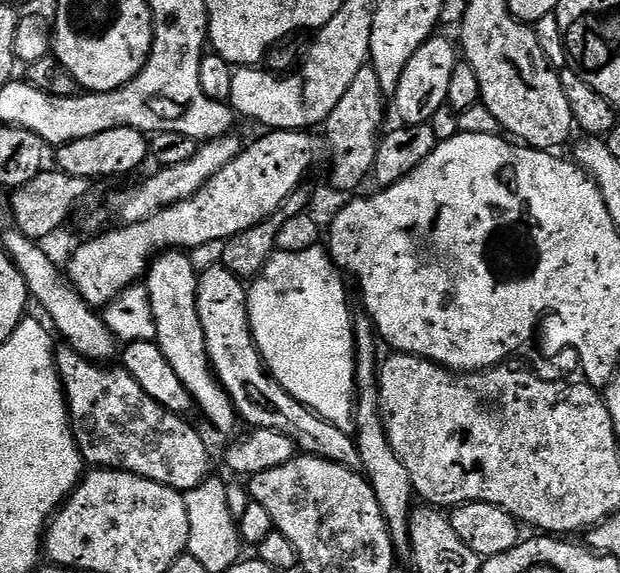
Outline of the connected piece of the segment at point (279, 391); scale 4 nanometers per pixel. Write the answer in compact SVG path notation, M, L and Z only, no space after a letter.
M224 266L208 267L198 278L198 310L204 327L204 339L208 343L208 359L219 383L228 391L234 409L247 426L271 429L288 435L305 456L328 459L349 469L361 470L360 451L353 436L328 419L317 417L304 407L279 381L270 376L266 362L262 360L254 332L250 330L250 316L246 306L247 286L243 278L232 275Z

